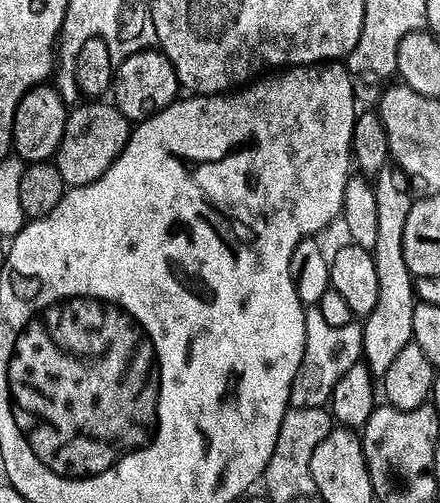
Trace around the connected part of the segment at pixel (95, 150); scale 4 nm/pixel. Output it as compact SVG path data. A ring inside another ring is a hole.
M85 100L74 105L65 115L63 140L55 155L55 165L66 187L86 186L99 180L99 176L103 176L103 172L107 172L107 168L111 168L113 161L123 152L130 133L129 119L124 118L108 101Z

